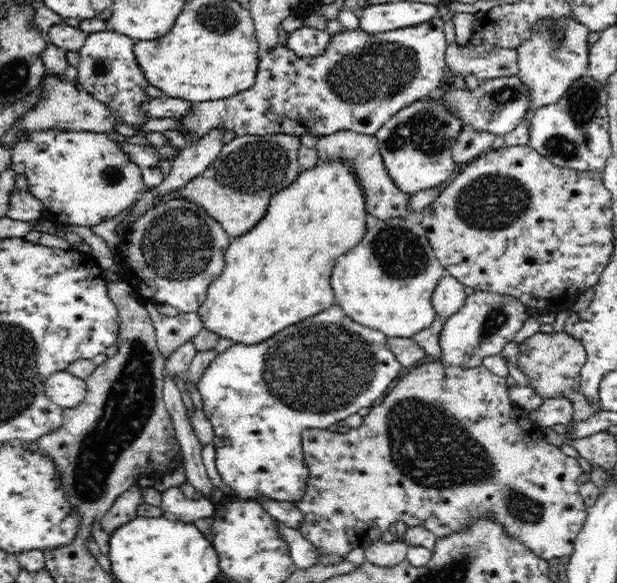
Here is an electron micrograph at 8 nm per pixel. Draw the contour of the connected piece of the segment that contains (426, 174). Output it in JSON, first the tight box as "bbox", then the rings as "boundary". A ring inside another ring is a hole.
{"bbox":[374,98,464,194],"boundary":[[[422,98],[404,106],[374,134],[388,176],[404,193],[413,194],[448,183],[458,165],[452,158],[454,143],[464,130],[462,120],[440,100]]]}

